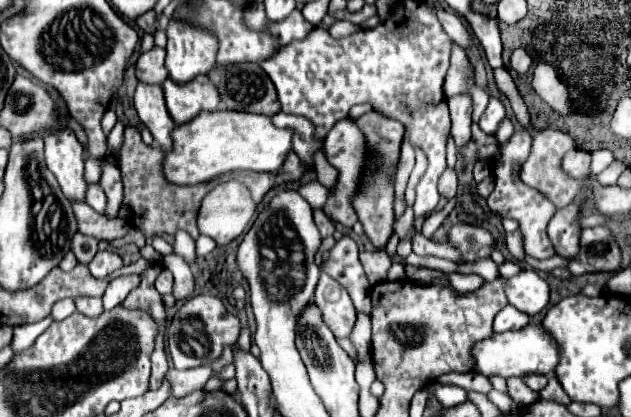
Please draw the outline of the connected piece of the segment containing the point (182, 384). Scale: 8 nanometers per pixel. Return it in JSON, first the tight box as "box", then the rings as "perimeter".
{"box":[168,366,212,398],"perimeter":[[[198,366],[198,368],[192,368],[192,370],[170,368],[168,370],[168,380],[172,384],[172,396],[182,398],[182,396],[186,396],[194,390],[202,390],[210,376],[212,376],[210,366]]]}

